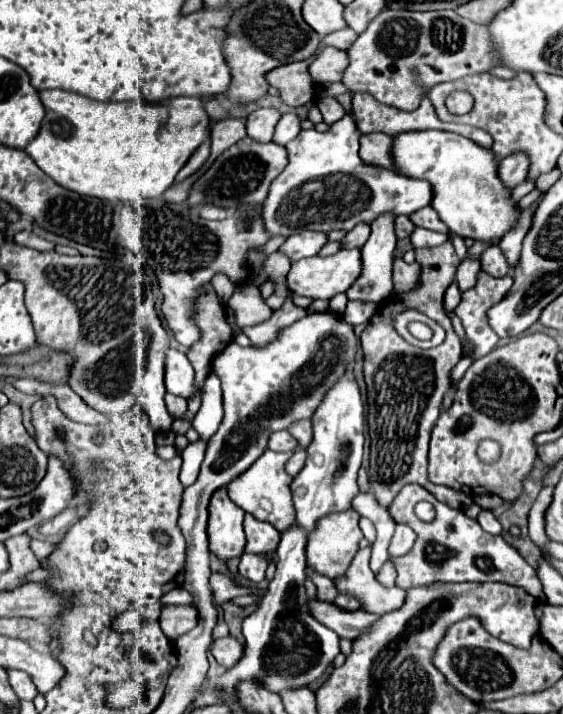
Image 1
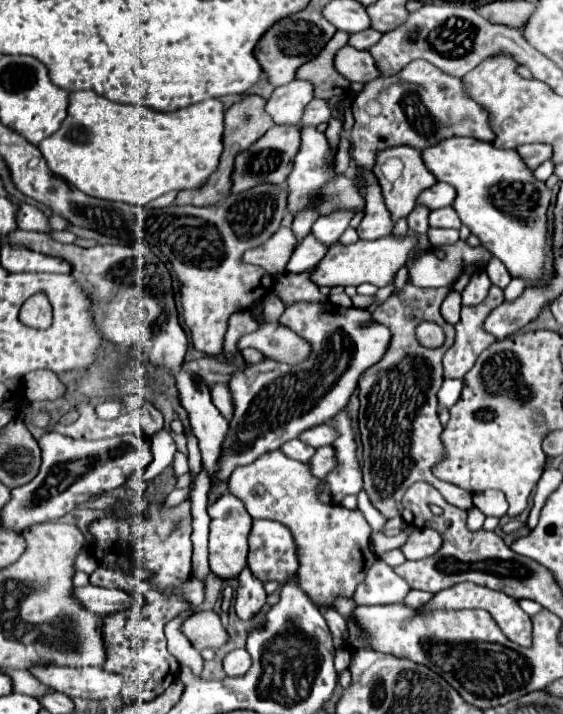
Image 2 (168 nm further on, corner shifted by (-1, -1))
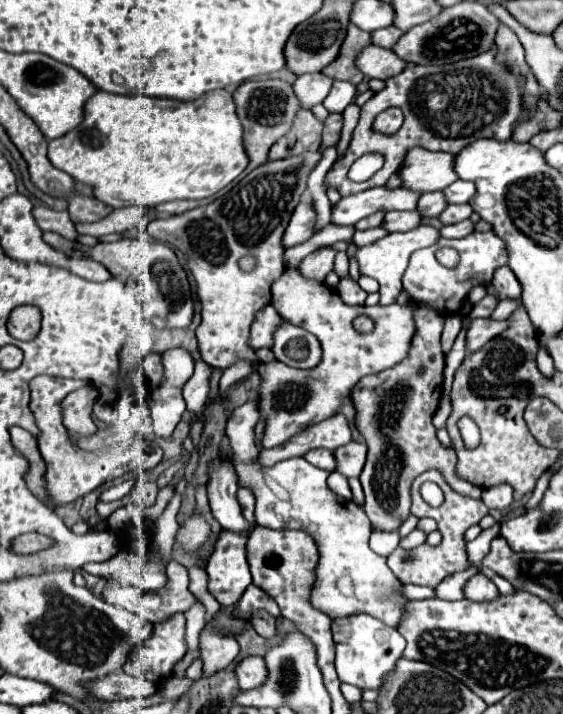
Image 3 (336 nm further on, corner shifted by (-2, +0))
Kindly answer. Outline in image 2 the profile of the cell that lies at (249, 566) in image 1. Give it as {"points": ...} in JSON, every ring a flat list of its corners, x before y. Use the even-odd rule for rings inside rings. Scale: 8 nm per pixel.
{"points":[[246,566,238,576,238,590,236,590,236,614,242,620,250,620,258,616,262,606,266,604,266,592,262,580,258,580,250,568]]}

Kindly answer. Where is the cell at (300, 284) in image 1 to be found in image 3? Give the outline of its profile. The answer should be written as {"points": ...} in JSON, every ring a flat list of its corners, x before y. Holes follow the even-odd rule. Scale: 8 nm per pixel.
{"points":[[419,225,417,229,411,229,407,233,389,233,387,237,379,239,377,243,357,249,357,261,359,261,361,273,379,281,379,295,381,295,379,303,383,303,383,305,395,303,395,299,399,297,399,293,403,289,401,287,401,277,403,277,403,273,405,273,405,269,409,265,411,253,415,253,417,249,435,245,439,241,439,237,441,237,439,229,435,229,431,225]]}

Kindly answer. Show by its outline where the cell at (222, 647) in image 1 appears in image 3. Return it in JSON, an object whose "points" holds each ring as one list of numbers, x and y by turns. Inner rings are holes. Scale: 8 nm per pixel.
{"points":[[247,657,237,665,237,679,241,691,257,689,267,681,267,665,261,657]]}

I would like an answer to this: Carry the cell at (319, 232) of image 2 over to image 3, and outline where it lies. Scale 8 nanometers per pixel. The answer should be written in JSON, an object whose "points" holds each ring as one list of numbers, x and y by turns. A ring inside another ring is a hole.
{"points":[[373,187,351,197,343,197,331,213,331,223,355,225,359,219,373,215,375,211,411,211,417,207,421,193,407,187]]}

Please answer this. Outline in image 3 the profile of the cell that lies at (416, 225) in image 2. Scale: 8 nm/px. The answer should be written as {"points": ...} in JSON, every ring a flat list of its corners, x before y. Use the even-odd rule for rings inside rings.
{"points":[[431,191,431,193,423,193,421,195,417,209,423,211,425,219,429,219,429,217,439,217,445,211,447,205,449,203,447,203,443,191]]}

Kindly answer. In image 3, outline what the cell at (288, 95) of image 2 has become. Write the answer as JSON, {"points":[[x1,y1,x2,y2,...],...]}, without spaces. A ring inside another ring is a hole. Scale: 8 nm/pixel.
{"points":[[307,73,299,75,299,79,293,83,295,95,299,95,299,101,303,103,303,109,311,109,313,105,321,103,333,85,333,77,327,77,325,73]]}

